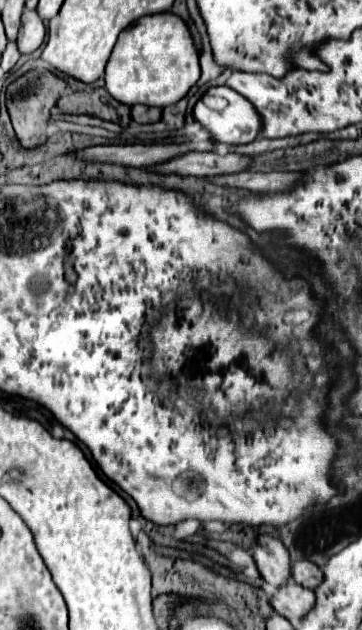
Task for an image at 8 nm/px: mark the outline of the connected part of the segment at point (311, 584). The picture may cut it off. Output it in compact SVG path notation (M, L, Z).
M296 561L292 563L292 579L306 589L314 589L322 581L322 571L312 561Z

